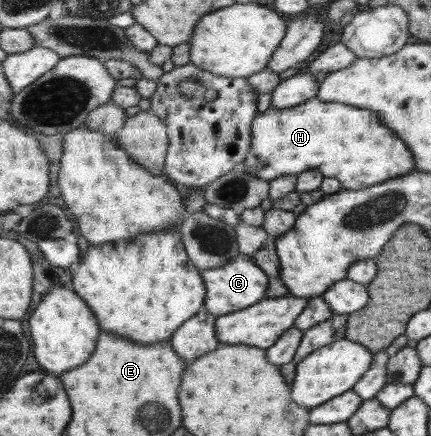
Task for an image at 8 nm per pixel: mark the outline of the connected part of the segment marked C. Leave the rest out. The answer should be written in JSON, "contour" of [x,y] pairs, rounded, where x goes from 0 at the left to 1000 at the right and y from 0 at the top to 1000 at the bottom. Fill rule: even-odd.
{"contour":[[[564,583],[508,615],[469,619],[469,633],[471,647],[478,649],[478,688],[471,702],[490,720],[508,727],[531,720],[531,716],[550,716],[573,702],[587,702],[592,693],[606,690],[617,679],[626,647],[617,622],[587,594]]]}

